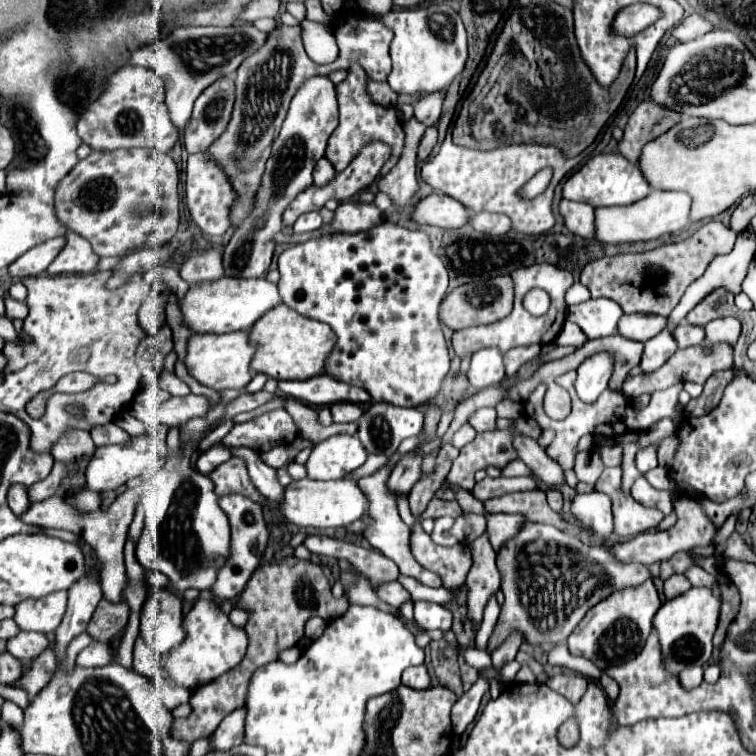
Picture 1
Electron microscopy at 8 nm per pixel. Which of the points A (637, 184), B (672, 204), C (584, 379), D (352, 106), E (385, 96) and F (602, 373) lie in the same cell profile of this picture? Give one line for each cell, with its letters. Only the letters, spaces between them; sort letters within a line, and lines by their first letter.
A
B
C F
D
E

